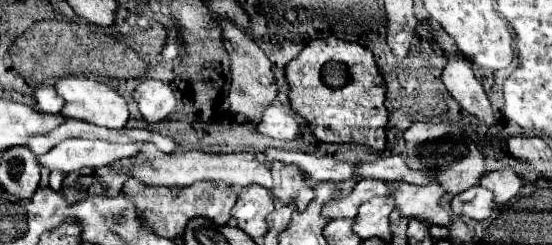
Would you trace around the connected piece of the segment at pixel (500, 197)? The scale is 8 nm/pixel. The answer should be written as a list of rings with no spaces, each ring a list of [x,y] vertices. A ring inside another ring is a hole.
[[[503,167],[497,171],[485,173],[479,185],[487,187],[495,195],[495,205],[503,205],[519,193],[519,189],[523,187],[523,181],[511,167]]]

